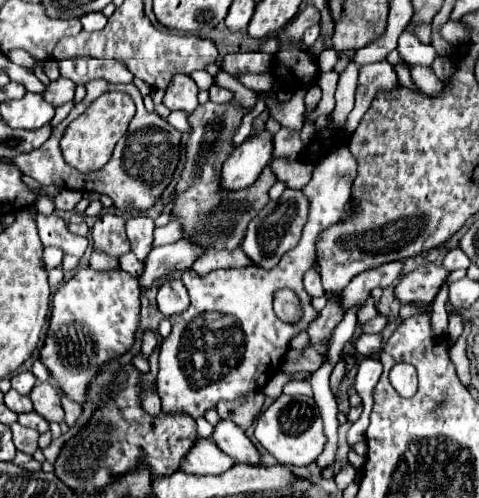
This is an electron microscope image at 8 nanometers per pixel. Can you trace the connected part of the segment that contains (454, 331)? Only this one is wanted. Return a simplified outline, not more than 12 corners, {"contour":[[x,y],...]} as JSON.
{"contour":[[449,313],[449,335],[463,333],[463,319],[459,313]]}

